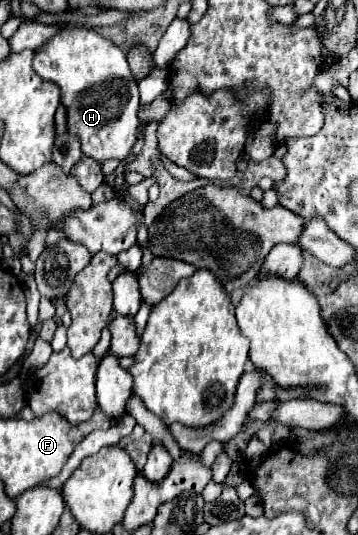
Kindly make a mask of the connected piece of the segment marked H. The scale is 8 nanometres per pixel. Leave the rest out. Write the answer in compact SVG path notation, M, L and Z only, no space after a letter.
M61 29L35 51L33 69L41 79L51 81L61 89L61 103L67 107L67 133L75 135L81 141L81 151L85 157L93 157L103 163L107 159L123 161L129 155L133 143L137 141L137 111L141 103L137 79L133 77L127 59L117 45L103 39L93 29Z

